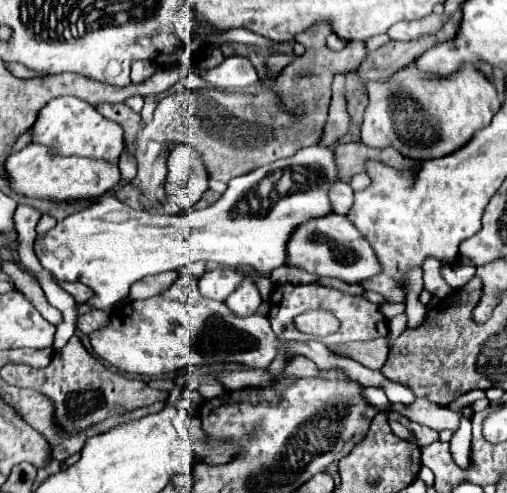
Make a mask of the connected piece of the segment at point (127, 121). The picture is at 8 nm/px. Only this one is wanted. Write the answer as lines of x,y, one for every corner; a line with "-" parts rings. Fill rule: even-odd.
100,103
100,105
96,105
96,111
100,111
100,115
104,115
106,119
112,119
114,123
118,123
124,129
128,147
134,153
136,151
134,149
134,137
136,137
138,129
140,129
140,115
134,113
124,103
116,103
116,105
112,105
112,103

